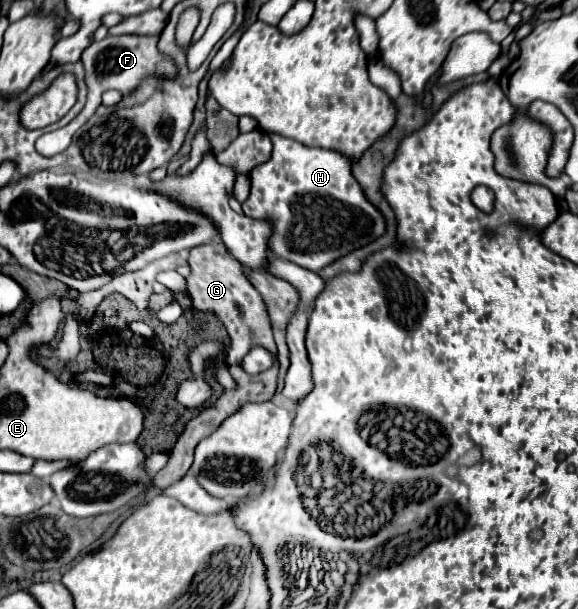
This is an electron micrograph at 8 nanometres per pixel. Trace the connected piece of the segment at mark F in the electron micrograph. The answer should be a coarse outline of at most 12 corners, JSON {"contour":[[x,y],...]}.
{"contour":[[106,36],[82,58],[90,120],[110,88],[134,94],[146,78],[174,80],[158,38]]}

